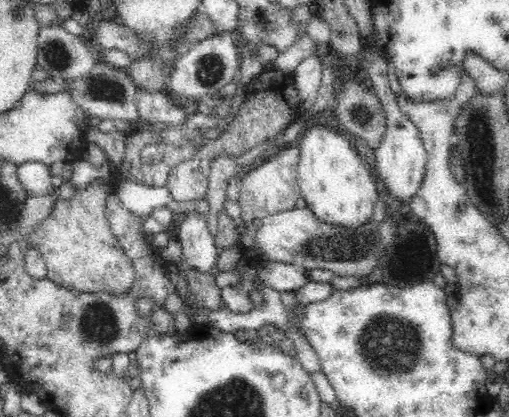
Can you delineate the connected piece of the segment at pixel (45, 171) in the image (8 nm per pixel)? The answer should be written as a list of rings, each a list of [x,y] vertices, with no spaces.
[[[24,162],[17,166],[17,177],[20,179],[22,186],[26,189],[28,197],[50,195],[56,197],[56,200],[66,200],[72,198],[78,188],[73,184],[69,186],[55,187],[50,182],[51,175],[49,165],[41,162]]]

